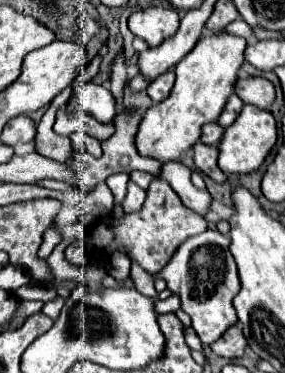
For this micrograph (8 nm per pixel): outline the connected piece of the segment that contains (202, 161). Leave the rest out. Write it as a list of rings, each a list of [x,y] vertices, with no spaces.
[[[197,143],[193,149],[195,149],[193,159],[195,159],[197,169],[203,171],[207,177],[211,177],[215,183],[225,183],[227,175],[225,175],[225,173],[219,169],[219,165],[217,165],[217,155],[219,155],[217,147]]]

